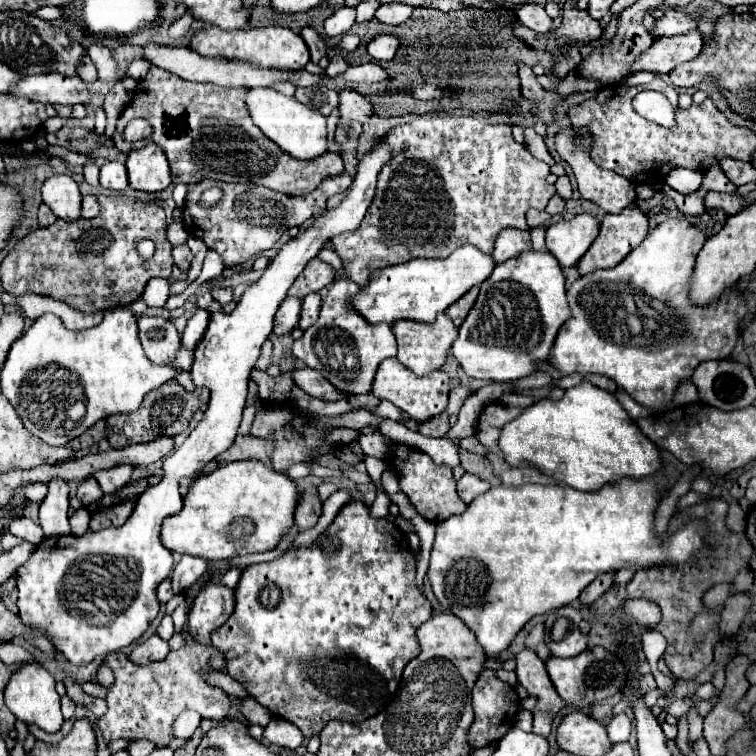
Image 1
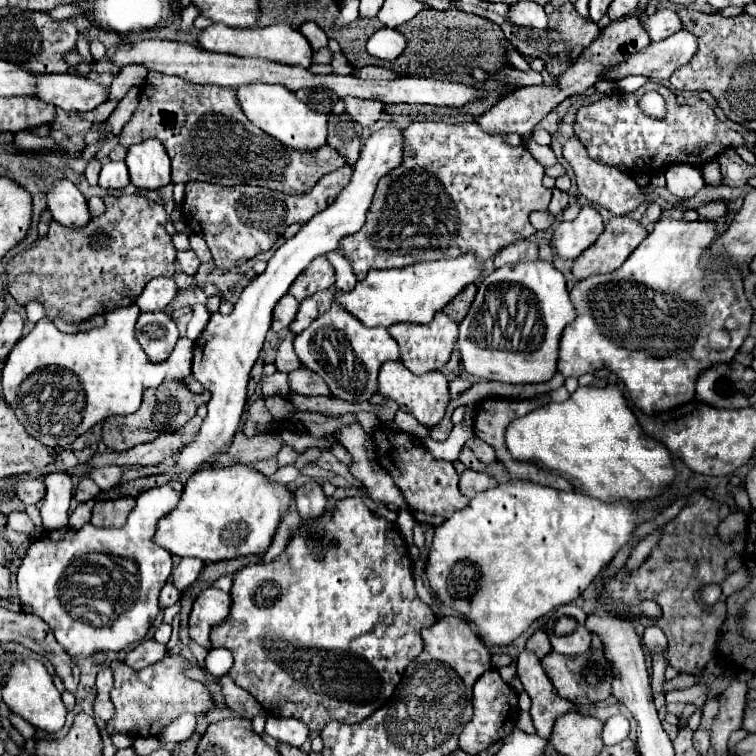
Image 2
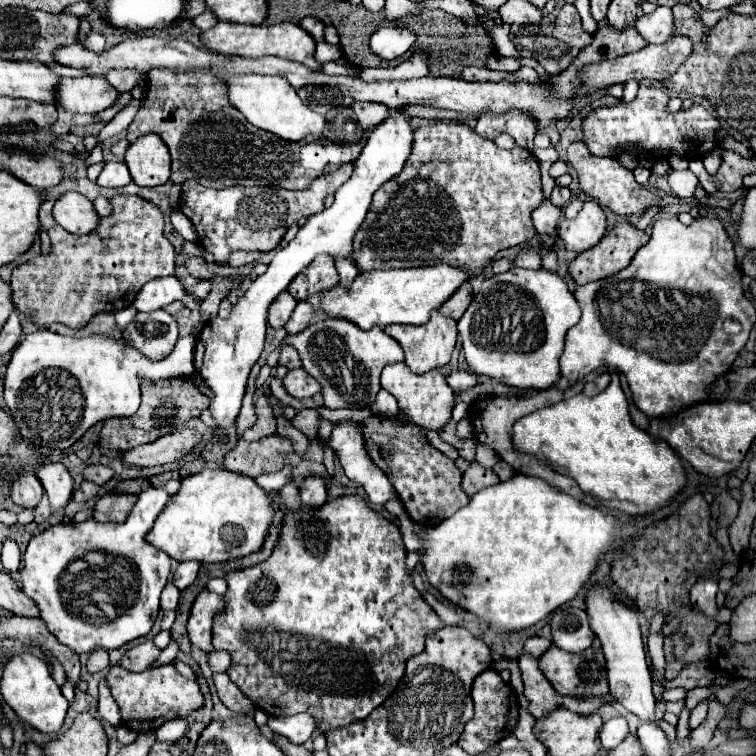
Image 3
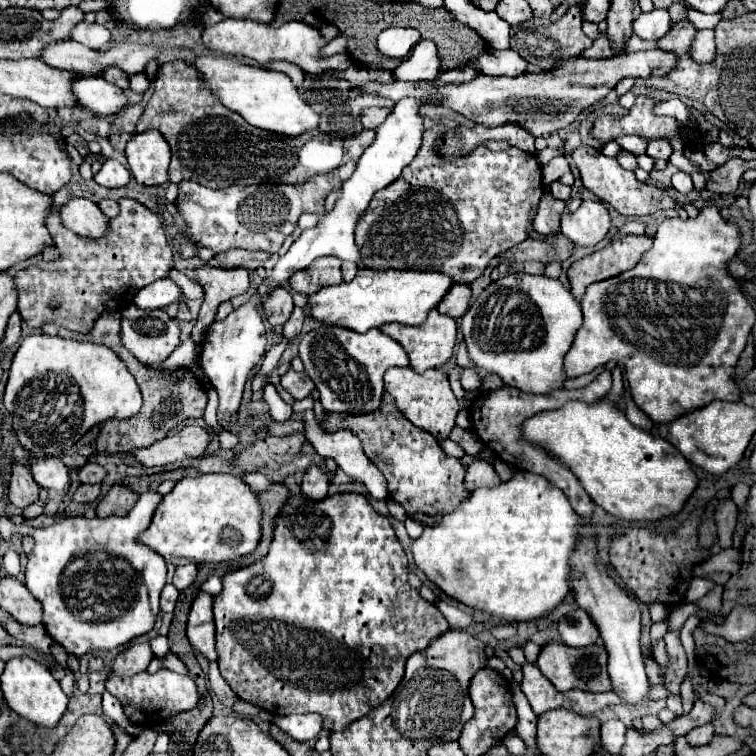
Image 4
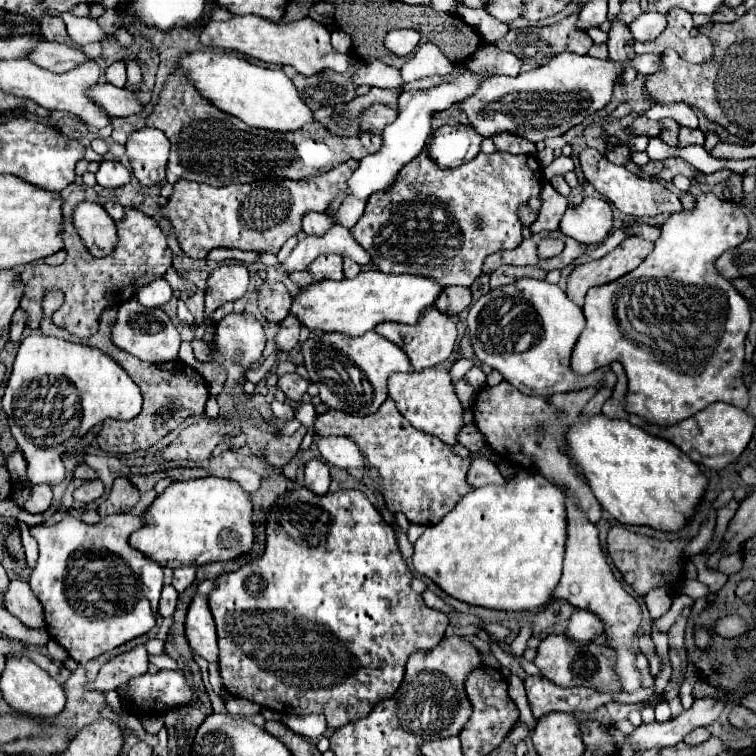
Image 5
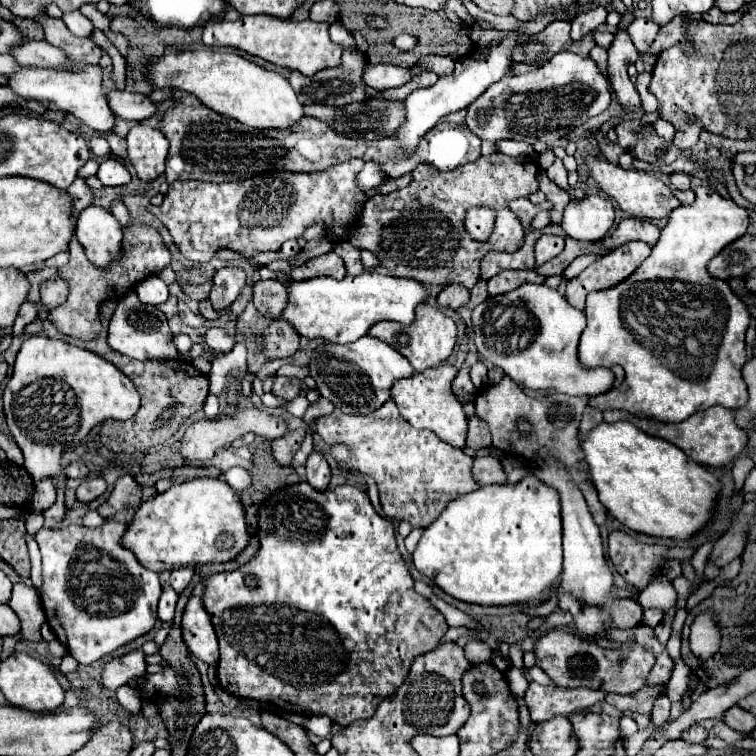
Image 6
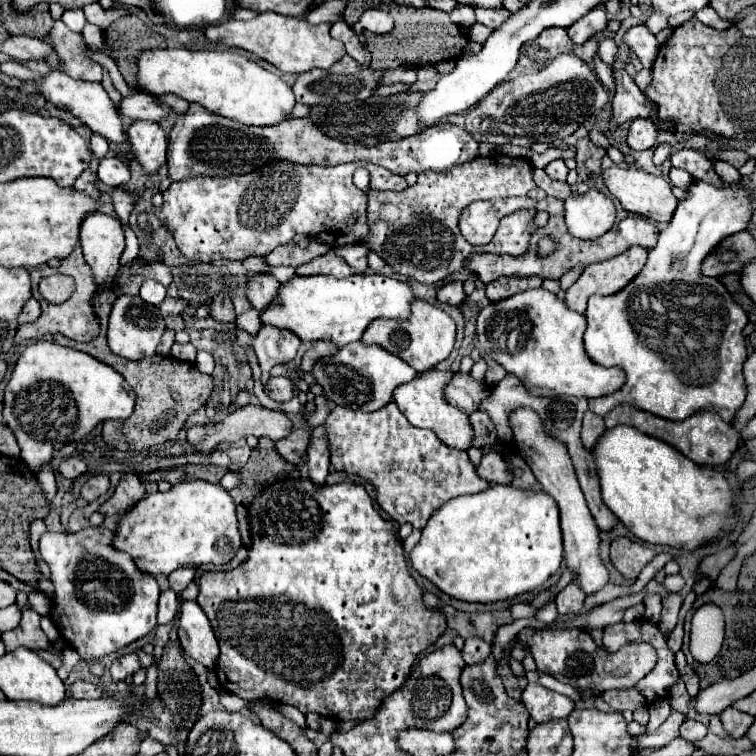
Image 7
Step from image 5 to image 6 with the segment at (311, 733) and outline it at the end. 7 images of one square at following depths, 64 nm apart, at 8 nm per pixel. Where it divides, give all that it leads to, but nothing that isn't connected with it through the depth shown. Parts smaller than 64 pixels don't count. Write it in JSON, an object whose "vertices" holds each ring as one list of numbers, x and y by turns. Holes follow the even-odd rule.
{"vertices":[[308,716,304,722,304,728,314,732,320,738,326,738,332,730,332,720,328,716]]}

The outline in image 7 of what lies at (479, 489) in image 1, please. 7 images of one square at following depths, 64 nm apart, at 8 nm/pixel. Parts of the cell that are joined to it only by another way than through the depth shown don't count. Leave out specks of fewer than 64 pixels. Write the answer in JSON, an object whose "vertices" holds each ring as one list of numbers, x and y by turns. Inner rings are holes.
{"vertices":[[488,452,484,454,480,466,478,466,478,476,488,480,490,484,510,484,512,482,512,466,498,454,498,452]]}

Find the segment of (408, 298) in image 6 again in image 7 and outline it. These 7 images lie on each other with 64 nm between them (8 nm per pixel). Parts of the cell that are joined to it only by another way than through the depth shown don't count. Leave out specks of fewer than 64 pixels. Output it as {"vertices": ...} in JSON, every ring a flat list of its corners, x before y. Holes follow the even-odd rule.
{"vertices":[[292,276,288,282,280,284,276,300,260,312,260,322,270,324,280,330,294,332,304,342,330,340,340,348,362,338,366,326,376,318,394,318,408,320,410,302,414,292,410,284,404,284,388,276]]}

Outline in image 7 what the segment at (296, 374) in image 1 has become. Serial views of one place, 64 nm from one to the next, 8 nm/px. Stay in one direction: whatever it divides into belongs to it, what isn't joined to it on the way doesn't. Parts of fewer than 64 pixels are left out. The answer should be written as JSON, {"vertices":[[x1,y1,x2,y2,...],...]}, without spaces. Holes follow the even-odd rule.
{"vertices":[[270,376,268,384,266,384,266,394,276,400,276,402,288,402,292,396,294,396,294,390,292,390,292,380,290,378,276,378,276,376]]}

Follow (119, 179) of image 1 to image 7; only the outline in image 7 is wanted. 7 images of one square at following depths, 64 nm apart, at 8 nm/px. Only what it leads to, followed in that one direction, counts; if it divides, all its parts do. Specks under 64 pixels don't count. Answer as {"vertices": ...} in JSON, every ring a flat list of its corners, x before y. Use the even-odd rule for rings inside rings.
{"vertices":[[106,156,100,160,98,178,108,186,124,186,130,180,130,170,118,156]]}

